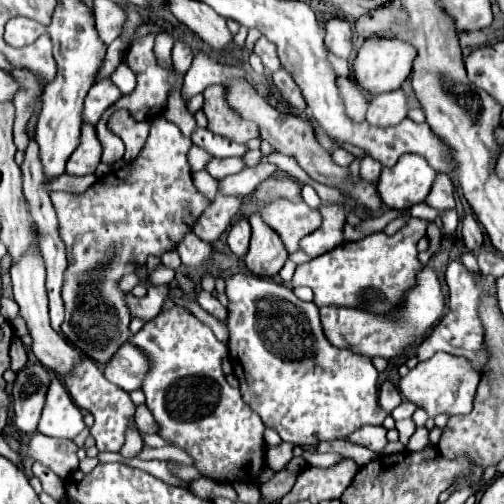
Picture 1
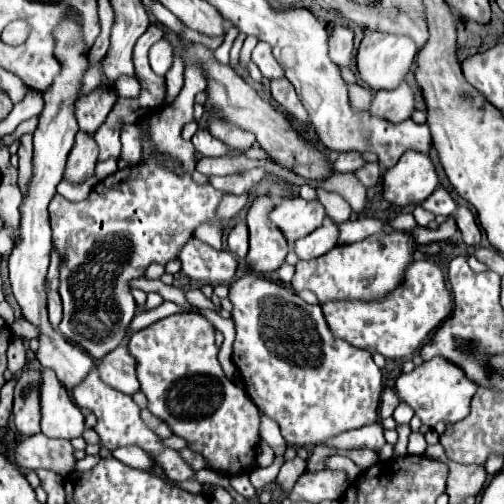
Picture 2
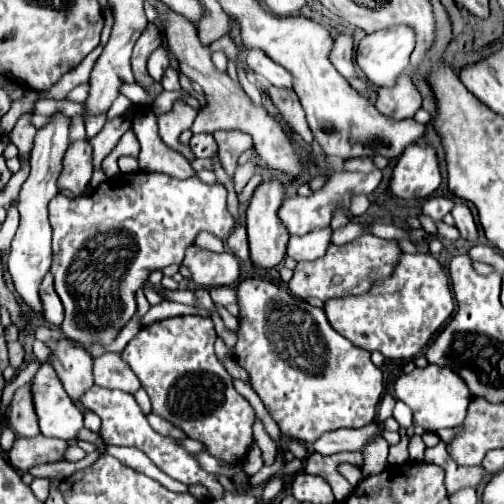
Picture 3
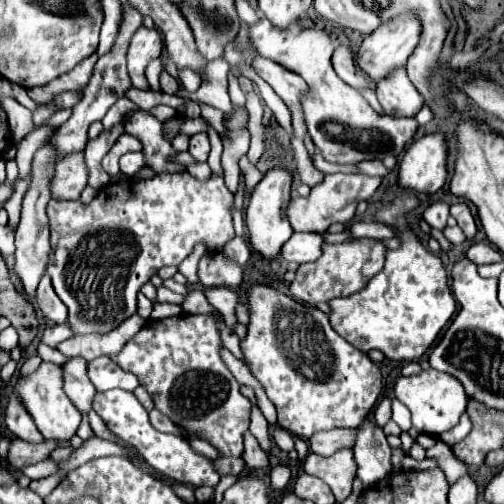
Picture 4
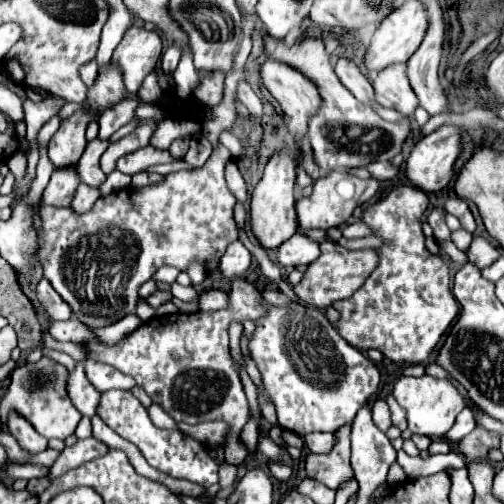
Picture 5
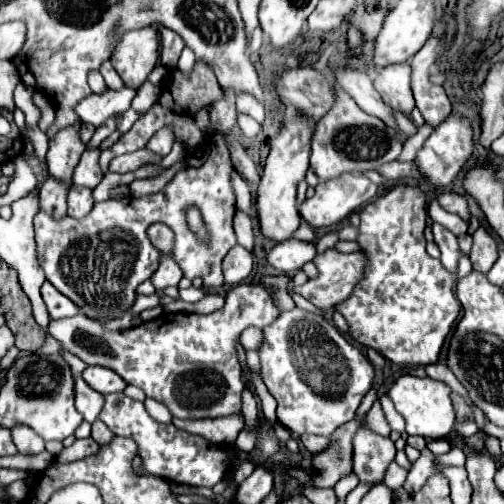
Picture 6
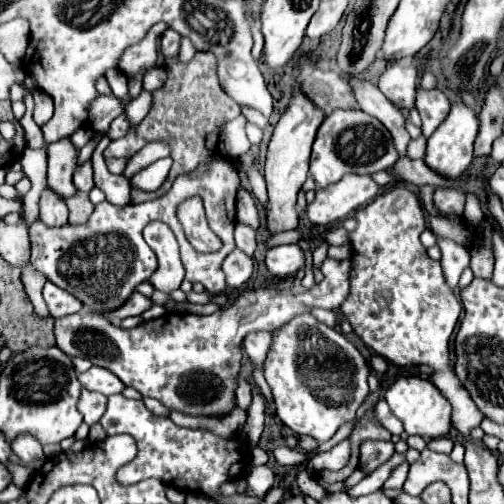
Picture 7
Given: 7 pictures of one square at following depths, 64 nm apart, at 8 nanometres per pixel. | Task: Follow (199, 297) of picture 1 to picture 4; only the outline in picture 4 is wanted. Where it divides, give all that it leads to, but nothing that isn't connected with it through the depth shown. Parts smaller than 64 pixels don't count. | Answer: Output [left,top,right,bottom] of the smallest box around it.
[154,288,184,304]

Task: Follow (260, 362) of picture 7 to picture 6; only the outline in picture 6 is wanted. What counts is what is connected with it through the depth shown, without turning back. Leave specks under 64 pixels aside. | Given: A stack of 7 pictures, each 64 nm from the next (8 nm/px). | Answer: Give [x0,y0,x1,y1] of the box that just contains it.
[240,328,264,352]

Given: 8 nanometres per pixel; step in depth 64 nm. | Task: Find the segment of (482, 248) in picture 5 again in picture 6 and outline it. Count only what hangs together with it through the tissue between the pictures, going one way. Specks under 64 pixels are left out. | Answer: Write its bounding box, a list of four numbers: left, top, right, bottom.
[468,226,498,274]

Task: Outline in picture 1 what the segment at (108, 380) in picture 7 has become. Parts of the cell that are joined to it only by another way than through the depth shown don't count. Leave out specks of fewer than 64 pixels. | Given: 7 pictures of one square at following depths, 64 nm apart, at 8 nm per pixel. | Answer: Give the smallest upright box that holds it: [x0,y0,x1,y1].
[104,342,148,392]

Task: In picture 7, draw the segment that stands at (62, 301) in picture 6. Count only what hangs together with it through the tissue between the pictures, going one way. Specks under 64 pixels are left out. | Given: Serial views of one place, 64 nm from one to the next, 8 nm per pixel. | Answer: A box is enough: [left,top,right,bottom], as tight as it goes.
[44,282,84,318]

